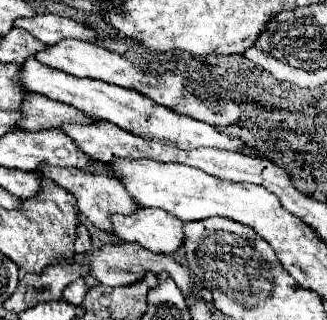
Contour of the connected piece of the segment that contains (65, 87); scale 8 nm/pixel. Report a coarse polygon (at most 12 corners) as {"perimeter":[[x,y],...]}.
{"perimeter":[[34,57],[18,81],[138,135],[182,149],[240,151],[216,127],[138,91],[78,79]]}

